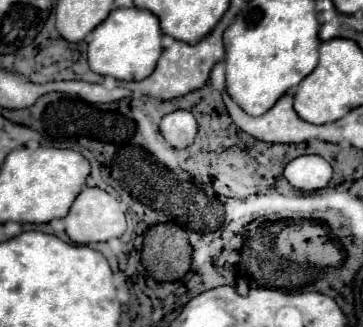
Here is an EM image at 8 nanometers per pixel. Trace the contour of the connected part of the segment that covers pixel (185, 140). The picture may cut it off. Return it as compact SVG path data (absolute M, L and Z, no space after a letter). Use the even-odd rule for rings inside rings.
M186 110L170 112L160 122L162 136L174 148L186 148L186 146L190 146L192 140L194 140L194 136L196 136L196 130L198 130L196 118L190 112L186 112Z

